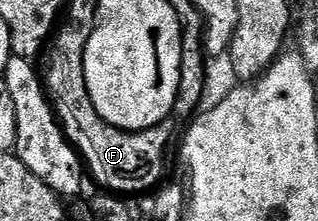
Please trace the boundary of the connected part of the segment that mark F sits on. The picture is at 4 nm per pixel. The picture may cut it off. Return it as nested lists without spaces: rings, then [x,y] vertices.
[[[67,59],[46,60],[45,90],[57,112],[63,134],[71,140],[79,152],[86,170],[95,179],[107,183],[106,190],[147,191],[163,175],[163,154],[171,143],[171,131],[167,125],[147,125],[142,129],[111,127],[98,115],[85,85],[85,59],[79,59],[79,75],[75,67],[67,67]]]

